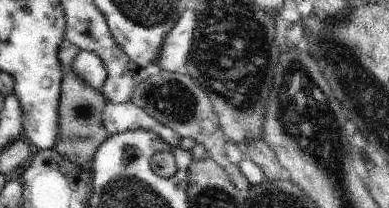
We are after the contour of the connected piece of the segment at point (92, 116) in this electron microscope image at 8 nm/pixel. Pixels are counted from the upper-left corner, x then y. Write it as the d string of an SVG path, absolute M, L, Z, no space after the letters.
M65 68L61 81L58 136L53 149L79 164L88 173L92 173L92 162L98 147L110 137L102 122L102 113L107 102L108 99L102 92L87 86L73 68Z

